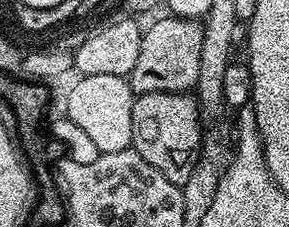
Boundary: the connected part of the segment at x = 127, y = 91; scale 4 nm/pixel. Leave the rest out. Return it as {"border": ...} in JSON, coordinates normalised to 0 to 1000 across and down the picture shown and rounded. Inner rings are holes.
{"border":[[[291,330],[242,410],[232,520],[284,568],[336,639],[346,674],[405,674],[453,648],[460,586],[460,463],[467,405],[429,339]]]}

